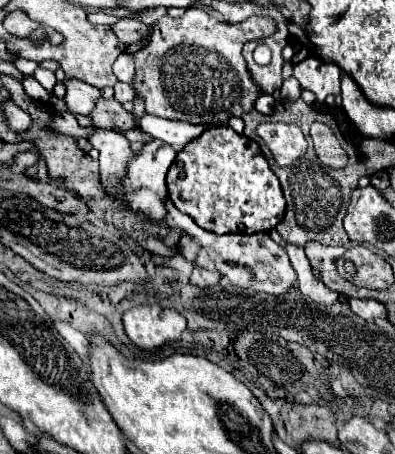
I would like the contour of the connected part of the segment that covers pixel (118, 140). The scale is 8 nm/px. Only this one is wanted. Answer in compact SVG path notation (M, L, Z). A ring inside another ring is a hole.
M98 129L92 137L88 137L92 147L100 151L100 177L106 193L120 193L120 177L128 173L128 161L132 161L134 151L124 135Z

